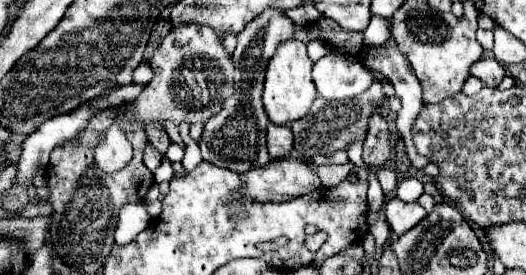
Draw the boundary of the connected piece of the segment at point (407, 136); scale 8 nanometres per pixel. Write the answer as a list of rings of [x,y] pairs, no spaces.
[[[389,38],[385,48],[373,48],[373,50],[369,50],[369,54],[363,58],[363,64],[365,64],[367,68],[371,68],[371,70],[377,70],[377,72],[385,74],[385,76],[391,80],[391,84],[393,84],[393,88],[395,88],[397,96],[401,98],[401,104],[403,104],[401,112],[397,114],[397,130],[399,130],[399,134],[401,134],[401,138],[403,138],[403,142],[405,142],[405,148],[407,148],[407,154],[409,154],[411,164],[413,164],[417,170],[425,168],[425,166],[429,164],[429,158],[427,158],[427,156],[421,156],[421,154],[415,150],[415,144],[413,144],[413,122],[417,120],[417,114],[419,114],[421,108],[423,108],[423,96],[421,96],[421,84],[417,82],[417,76],[413,74],[413,70],[411,70],[411,66],[409,66],[409,60],[399,52],[395,40]]]

